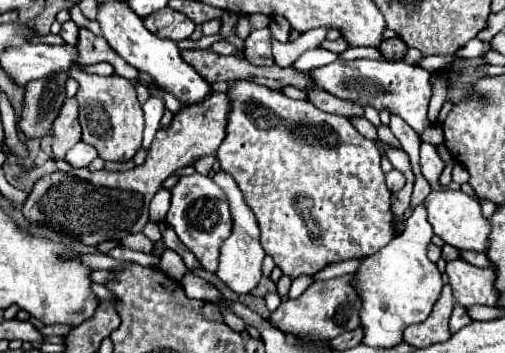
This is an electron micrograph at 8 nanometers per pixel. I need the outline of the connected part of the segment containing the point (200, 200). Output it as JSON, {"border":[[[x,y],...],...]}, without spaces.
{"border":[[[197,172],[193,176],[183,176],[171,188],[171,206],[165,220],[175,230],[177,238],[197,256],[203,268],[209,272],[217,272],[219,248],[229,238],[233,226],[225,192],[209,176]]]}

